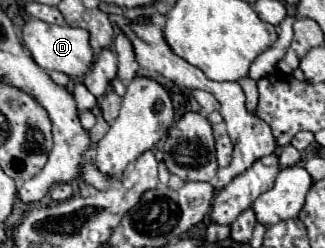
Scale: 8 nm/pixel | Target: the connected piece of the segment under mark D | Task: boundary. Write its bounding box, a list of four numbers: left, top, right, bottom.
[22,19,94,79]

